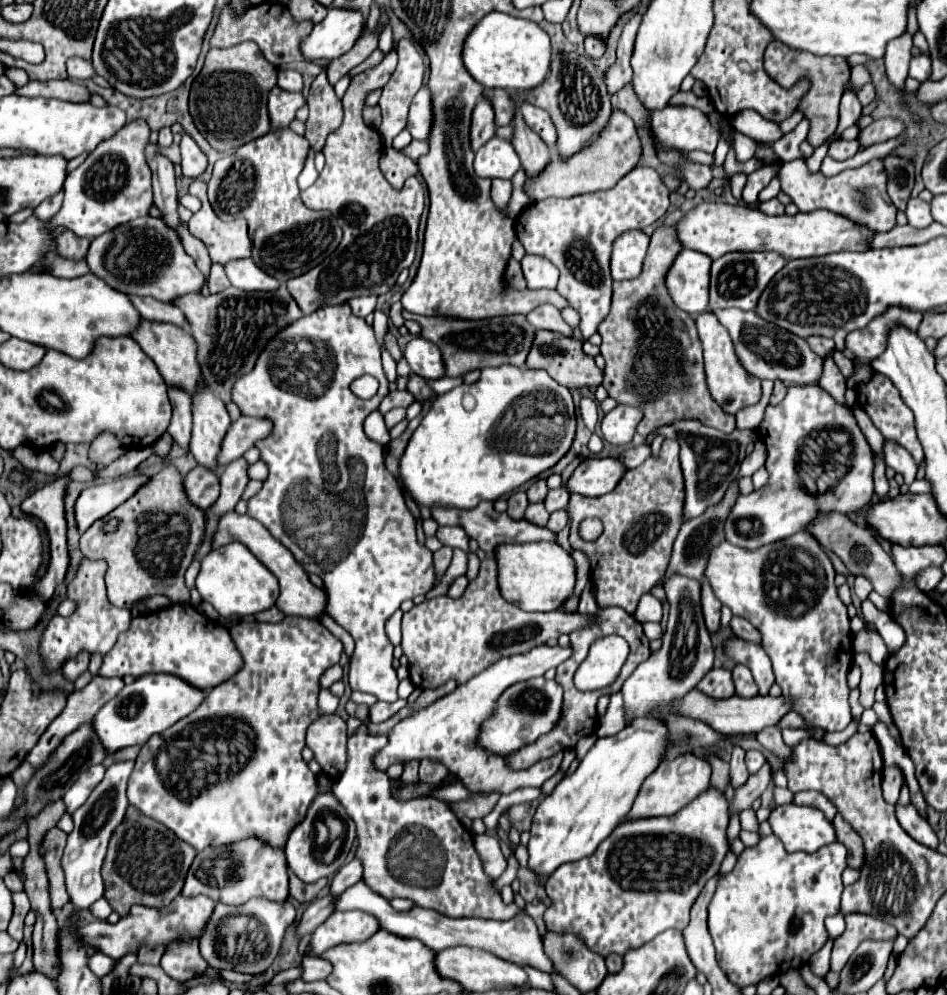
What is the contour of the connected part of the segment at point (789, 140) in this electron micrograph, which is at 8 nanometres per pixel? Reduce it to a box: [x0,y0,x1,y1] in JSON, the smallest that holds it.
[770,118,810,162]

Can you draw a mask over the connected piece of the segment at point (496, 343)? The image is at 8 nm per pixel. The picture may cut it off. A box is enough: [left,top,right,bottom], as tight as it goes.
[428,314,536,376]

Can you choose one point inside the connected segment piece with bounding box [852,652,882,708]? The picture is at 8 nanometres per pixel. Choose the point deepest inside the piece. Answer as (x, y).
(871, 673)

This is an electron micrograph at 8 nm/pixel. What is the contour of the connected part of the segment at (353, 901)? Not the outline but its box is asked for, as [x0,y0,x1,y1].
[336,880,556,974]

